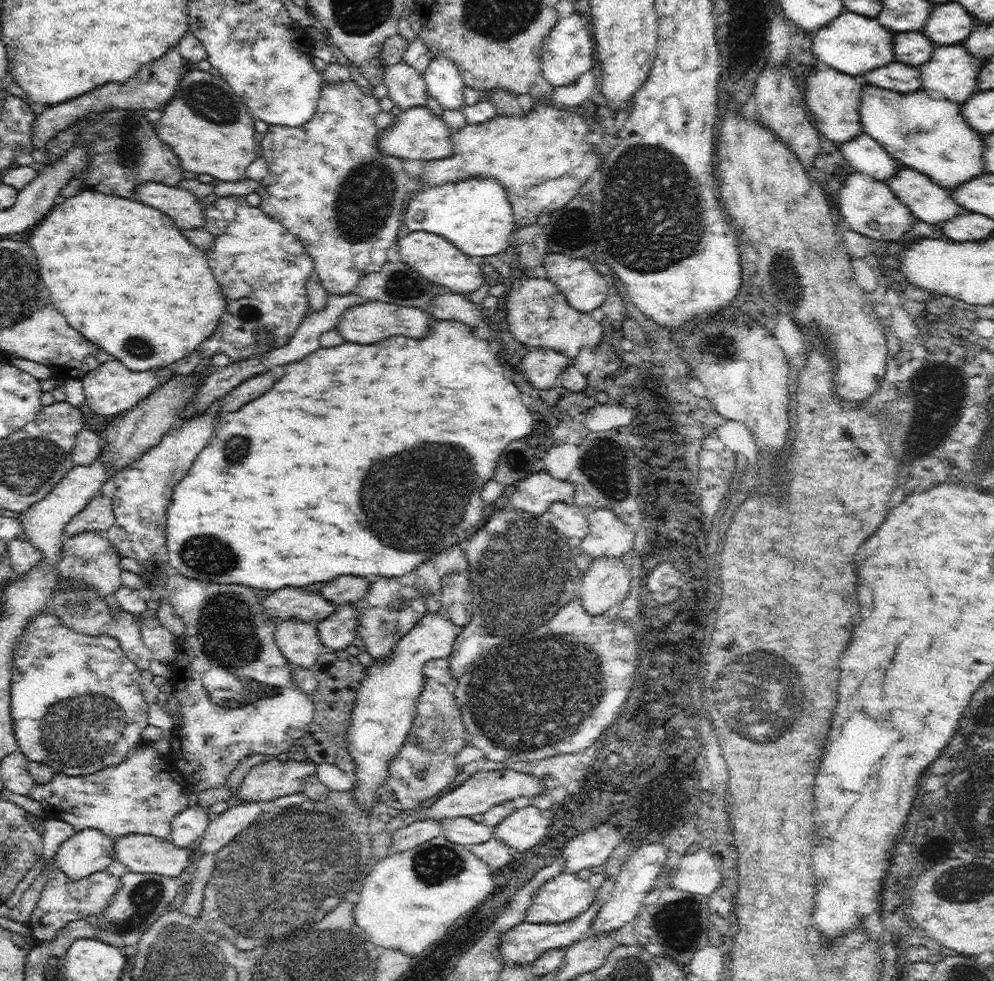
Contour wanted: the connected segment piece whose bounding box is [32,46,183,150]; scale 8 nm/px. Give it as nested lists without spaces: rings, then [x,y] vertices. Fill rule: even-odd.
[[[174,46],[165,50],[162,57],[142,66],[124,84],[110,82],[102,86],[96,86],[94,90],[82,96],[61,102],[60,104],[47,106],[46,110],[37,114],[36,120],[32,122],[33,148],[38,150],[43,148],[52,137],[62,132],[64,128],[68,128],[72,122],[76,122],[80,118],[86,118],[86,116],[90,116],[94,112],[104,112],[104,110],[110,110],[110,108],[125,108],[126,110],[132,109],[138,112],[157,109],[161,104],[166,104],[174,96],[182,76],[182,67],[183,59],[177,47]]]

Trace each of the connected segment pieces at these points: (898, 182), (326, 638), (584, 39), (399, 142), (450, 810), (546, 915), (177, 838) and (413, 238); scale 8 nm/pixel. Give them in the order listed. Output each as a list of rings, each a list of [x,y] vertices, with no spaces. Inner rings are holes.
[[[912,168],[896,170],[894,178],[888,178],[886,182],[898,201],[908,206],[922,222],[941,224],[955,217],[960,210],[960,206],[950,198],[948,188],[942,188]]]
[[[355,603],[335,606],[334,612],[316,624],[322,645],[327,651],[344,651],[358,637],[360,613]]]
[[[579,9],[565,18],[558,18],[556,25],[544,37],[542,54],[541,84],[545,88],[564,86],[574,83],[581,74],[591,70],[594,60],[594,38],[588,20],[580,14]]]
[[[426,105],[415,106],[403,110],[395,116],[392,126],[379,131],[377,147],[384,154],[406,160],[444,159],[453,153],[451,132],[442,117],[434,115]]]
[[[504,768],[500,770],[478,771],[468,778],[461,786],[452,790],[446,796],[438,798],[430,807],[418,810],[416,813],[419,818],[435,818],[444,820],[444,818],[470,817],[474,814],[488,813],[494,806],[512,801],[515,797],[534,798],[538,796],[545,788],[546,780],[538,778],[533,774],[516,772],[512,769]]]
[[[562,872],[538,887],[525,920],[533,923],[566,922],[592,904],[596,890],[575,873]]]
[[[200,804],[180,810],[171,822],[170,841],[182,848],[195,847],[210,821],[209,812],[208,808]]]
[[[412,231],[408,236],[400,238],[396,244],[400,246],[398,252],[402,262],[406,262],[410,268],[422,274],[424,278],[428,278],[430,282],[446,286],[445,291],[465,295],[478,290],[484,282],[485,269],[483,266],[473,264],[469,259],[470,256],[458,250],[452,242],[438,234]]]

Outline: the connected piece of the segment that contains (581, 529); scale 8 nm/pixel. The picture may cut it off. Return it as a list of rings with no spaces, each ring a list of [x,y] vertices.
[[[554,502],[547,510],[548,520],[558,532],[572,538],[578,536],[583,539],[588,533],[588,521],[584,511],[573,503]]]

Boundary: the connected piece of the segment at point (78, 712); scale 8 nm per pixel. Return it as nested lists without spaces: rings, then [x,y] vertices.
[[[50,611],[49,613],[38,613],[32,621],[28,623],[25,633],[18,641],[18,646],[14,650],[12,662],[12,685],[11,685],[11,712],[13,719],[13,730],[16,737],[17,745],[20,746],[24,756],[28,761],[44,763],[48,765],[54,773],[64,773],[68,776],[84,776],[94,774],[107,766],[120,764],[127,756],[128,752],[141,739],[142,732],[149,726],[148,713],[149,706],[140,690],[141,670],[136,664],[128,659],[120,643],[116,638],[104,633],[100,636],[80,633],[58,621],[58,617]]]

